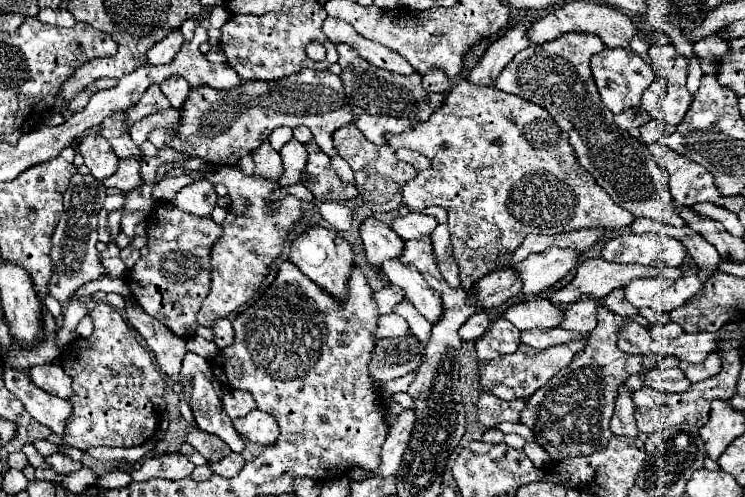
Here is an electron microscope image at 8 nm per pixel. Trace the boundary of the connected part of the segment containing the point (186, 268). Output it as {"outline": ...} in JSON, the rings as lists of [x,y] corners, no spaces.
{"outline":[[[158,203],[148,215],[148,249],[150,253],[132,267],[128,283],[134,299],[142,309],[164,323],[180,337],[190,337],[196,331],[196,311],[210,287],[210,249],[220,237],[220,225],[210,217],[196,217],[172,205]]]}

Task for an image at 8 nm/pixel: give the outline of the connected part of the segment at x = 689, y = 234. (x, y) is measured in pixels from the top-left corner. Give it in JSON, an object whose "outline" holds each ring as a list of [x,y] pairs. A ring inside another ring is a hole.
{"outline":[[[662,225],[660,233],[666,233],[666,235],[678,239],[686,247],[686,251],[692,255],[692,259],[696,261],[700,271],[704,271],[708,275],[718,271],[718,263],[720,263],[718,251],[702,235],[696,235],[696,231],[692,231],[688,225],[684,225],[684,227]]]}

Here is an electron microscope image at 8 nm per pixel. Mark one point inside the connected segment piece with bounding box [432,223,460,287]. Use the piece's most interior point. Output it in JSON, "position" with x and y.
{"position":[447,264]}

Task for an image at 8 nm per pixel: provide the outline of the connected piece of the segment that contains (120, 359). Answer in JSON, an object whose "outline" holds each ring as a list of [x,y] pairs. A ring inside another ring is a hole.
{"outline":[[[96,303],[90,311],[94,321],[94,331],[90,337],[76,337],[60,351],[60,365],[66,375],[72,377],[74,395],[68,399],[72,403],[72,417],[66,423],[66,433],[62,435],[60,445],[70,445],[86,451],[88,447],[108,445],[108,447],[136,447],[148,443],[156,437],[156,427],[160,423],[156,407],[152,405],[154,395],[164,395],[164,375],[154,365],[146,347],[134,337],[134,331],[124,321],[122,313],[108,303]]]}

